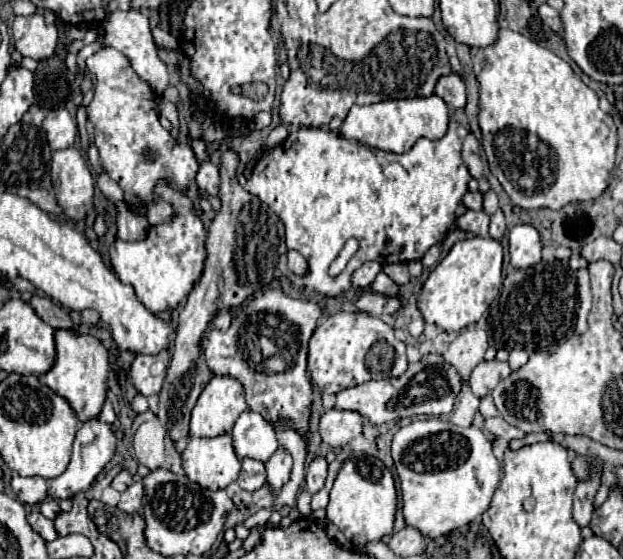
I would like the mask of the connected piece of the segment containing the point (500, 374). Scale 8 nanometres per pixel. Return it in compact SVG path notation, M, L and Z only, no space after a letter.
M500 360L480 362L470 374L470 390L478 398L488 396L496 388L496 384L508 378L510 374L512 374L512 368L508 366L508 362L500 362Z

